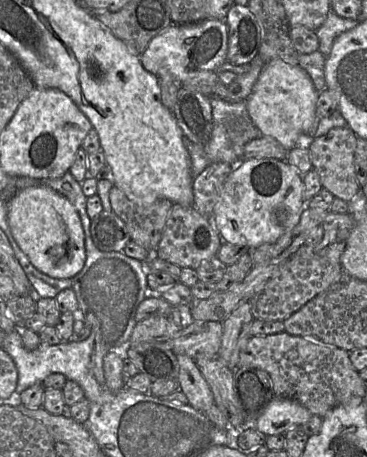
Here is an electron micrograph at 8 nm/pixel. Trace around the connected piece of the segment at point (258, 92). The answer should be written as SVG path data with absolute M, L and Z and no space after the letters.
M274 59L265 64L260 72L246 99L246 108L262 136L274 138L290 151L297 146L298 139L306 136L312 127L319 93L308 73L299 65L293 66L281 59Z

